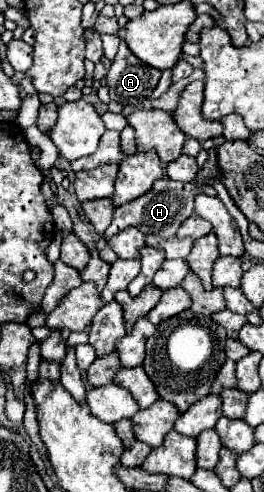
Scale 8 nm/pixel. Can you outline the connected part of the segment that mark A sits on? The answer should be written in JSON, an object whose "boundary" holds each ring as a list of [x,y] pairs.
{"boundary":[[[121,41],[119,51],[115,59],[111,61],[109,73],[105,77],[105,83],[109,87],[109,97],[117,103],[141,107],[153,89],[157,87],[161,77],[159,69],[153,69],[151,65],[137,59],[125,41]]]}

